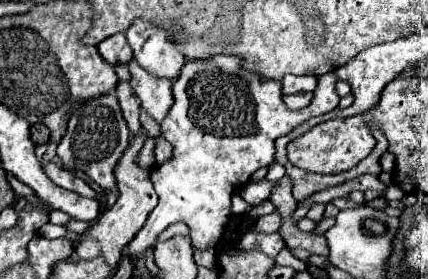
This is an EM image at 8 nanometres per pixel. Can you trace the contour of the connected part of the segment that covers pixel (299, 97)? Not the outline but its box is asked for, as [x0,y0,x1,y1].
[283,93,313,109]

